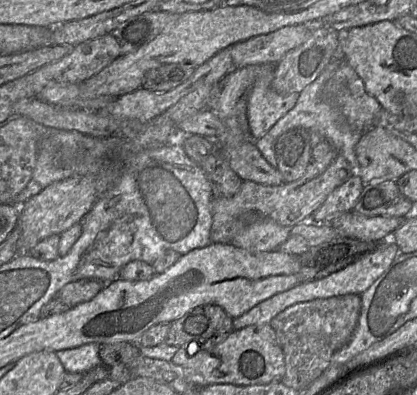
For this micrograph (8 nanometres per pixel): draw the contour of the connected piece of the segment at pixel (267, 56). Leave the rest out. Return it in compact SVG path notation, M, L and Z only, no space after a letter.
M307 24L285 26L274 32L249 38L230 46L235 68L250 65L276 65L311 35Z

